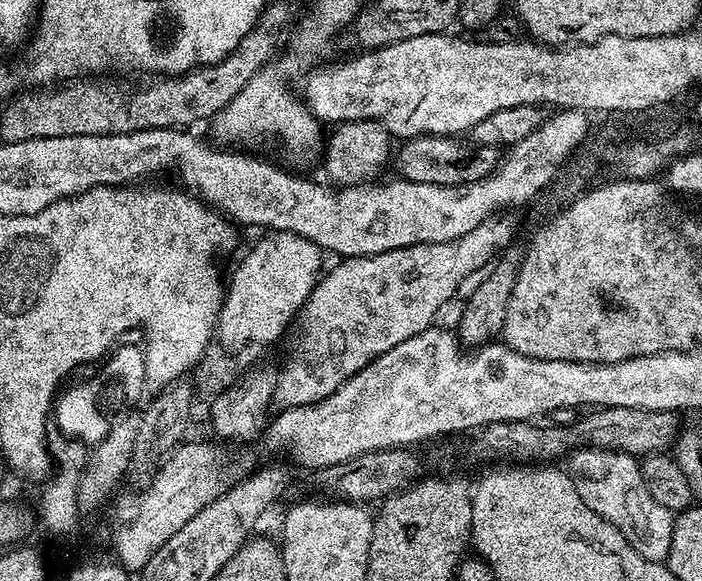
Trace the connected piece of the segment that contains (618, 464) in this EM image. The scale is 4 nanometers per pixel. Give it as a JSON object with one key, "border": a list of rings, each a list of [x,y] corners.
{"border":[[[591,446],[575,449],[570,459],[570,475],[578,494],[582,494],[582,502],[586,502],[590,510],[613,524],[624,535],[626,542],[630,542],[630,546],[642,554],[642,558],[655,564],[664,564],[670,554],[674,513],[666,510],[666,506],[658,506],[650,490],[646,490],[640,469],[641,461],[629,452]]]}

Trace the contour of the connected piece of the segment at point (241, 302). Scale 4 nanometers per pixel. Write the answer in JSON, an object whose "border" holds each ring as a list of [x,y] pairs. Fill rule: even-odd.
{"border":[[[272,230],[245,254],[240,265],[232,272],[232,281],[227,281],[224,302],[220,305],[220,316],[216,320],[215,339],[220,339],[219,347],[235,358],[252,356],[268,347],[280,336],[280,331],[288,318],[307,300],[313,285],[321,275],[320,256],[322,250],[314,242],[302,238],[294,232]]]}

